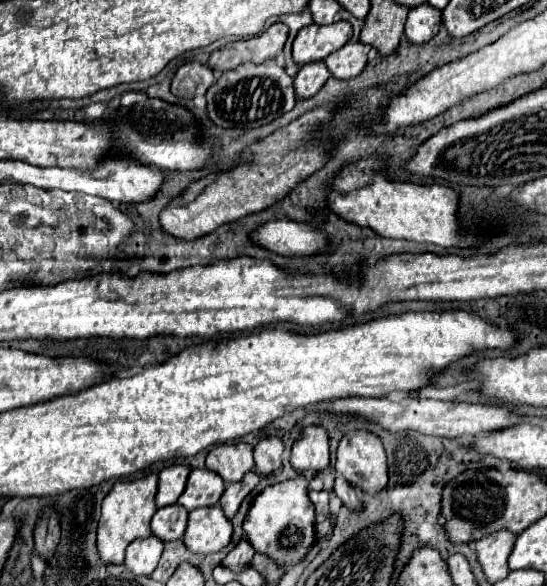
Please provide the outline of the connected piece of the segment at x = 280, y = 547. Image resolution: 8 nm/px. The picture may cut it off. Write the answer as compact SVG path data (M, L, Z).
M299 475L295 479L265 487L255 497L243 521L243 529L257 553L263 553L283 565L295 565L307 555L315 543L315 509L307 497L307 485L307 479Z

